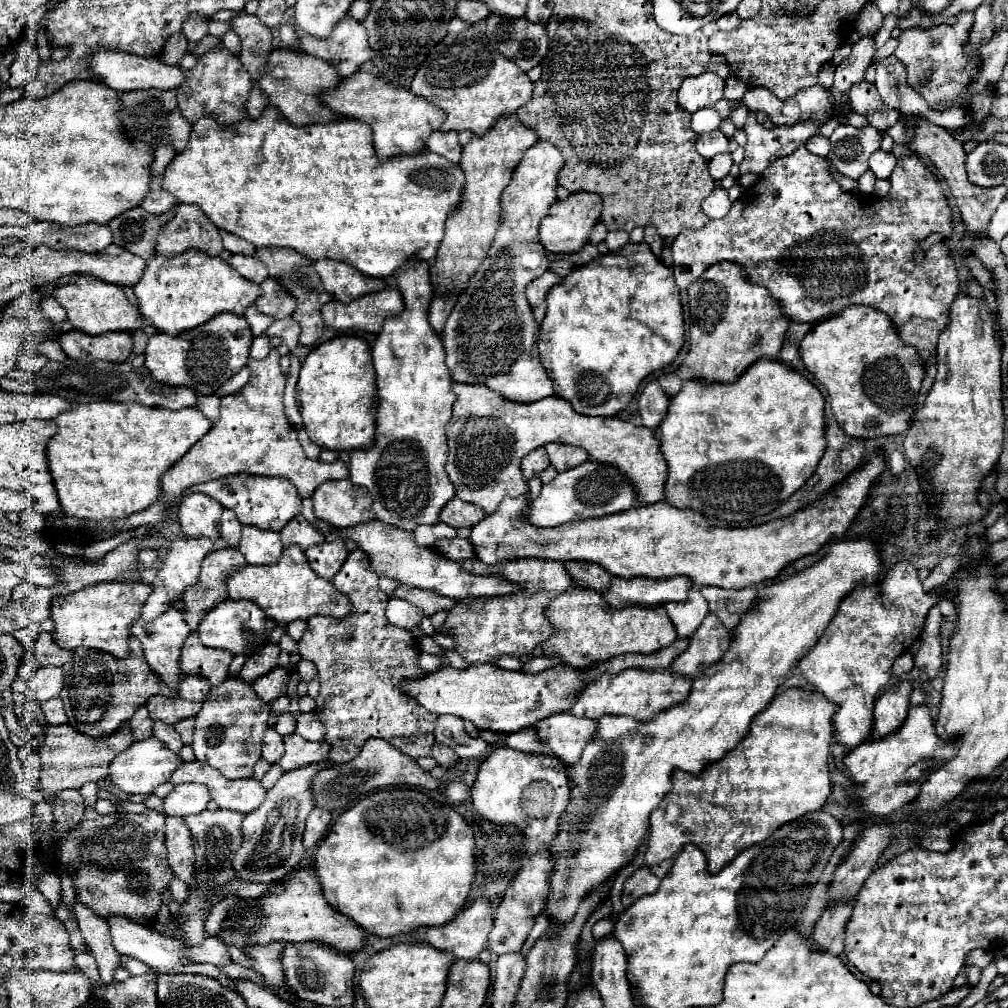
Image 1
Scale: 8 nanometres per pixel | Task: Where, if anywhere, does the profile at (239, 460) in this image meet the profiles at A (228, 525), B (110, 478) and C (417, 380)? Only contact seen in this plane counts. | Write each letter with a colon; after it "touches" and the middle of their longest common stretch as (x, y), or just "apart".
A: apart
B: touches (180, 460)
C: touches (348, 471)

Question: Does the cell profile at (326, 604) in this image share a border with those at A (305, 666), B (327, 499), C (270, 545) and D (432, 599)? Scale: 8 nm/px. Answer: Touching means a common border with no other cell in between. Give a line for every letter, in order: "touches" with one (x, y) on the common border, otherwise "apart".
A: apart
B: apart
C: touches (268, 564)
D: apart

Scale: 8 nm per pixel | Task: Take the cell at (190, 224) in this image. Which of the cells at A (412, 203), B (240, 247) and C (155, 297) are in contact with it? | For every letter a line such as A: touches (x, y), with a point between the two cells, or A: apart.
A: touches (203, 212)
B: touches (221, 239)
C: touches (187, 251)

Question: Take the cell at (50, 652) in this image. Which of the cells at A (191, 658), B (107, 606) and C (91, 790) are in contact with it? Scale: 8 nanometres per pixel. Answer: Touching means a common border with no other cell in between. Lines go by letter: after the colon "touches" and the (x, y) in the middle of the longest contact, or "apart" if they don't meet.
A: apart
B: touches (59, 645)
C: apart

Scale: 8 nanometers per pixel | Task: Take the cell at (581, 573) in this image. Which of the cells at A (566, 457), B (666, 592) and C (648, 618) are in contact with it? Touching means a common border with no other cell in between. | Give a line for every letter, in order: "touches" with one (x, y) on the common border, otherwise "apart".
A: apart
B: touches (608, 586)
C: touches (586, 586)

